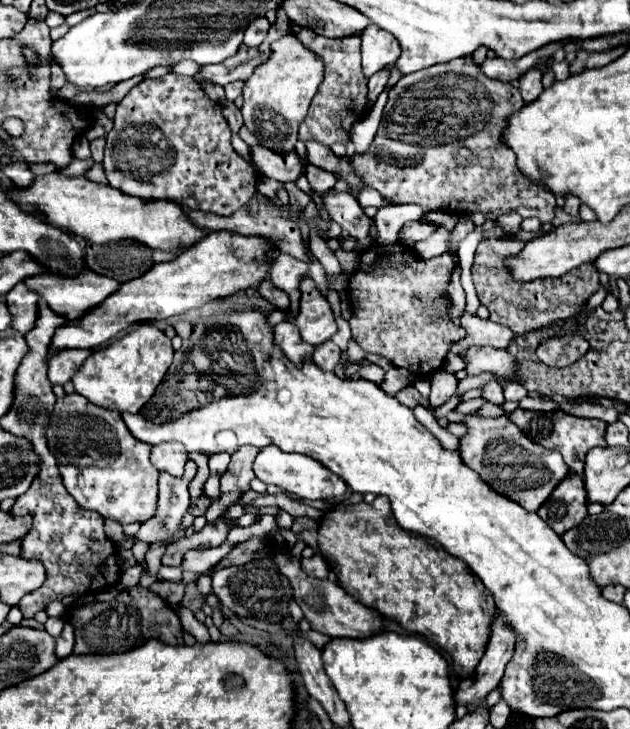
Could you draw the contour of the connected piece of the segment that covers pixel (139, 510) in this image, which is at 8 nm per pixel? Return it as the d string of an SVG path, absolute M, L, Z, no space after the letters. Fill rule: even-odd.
M66 394L62 400L56 400L56 408L50 416L50 426L46 430L48 446L52 454L56 456L60 474L64 478L64 486L68 494L78 502L84 510L94 510L102 514L108 520L116 520L120 524L132 524L132 522L144 522L154 516L156 512L156 500L158 500L158 470L150 462L150 444L142 444L140 440L134 440L130 432L126 432L126 424L122 424L122 418L118 412L100 408L90 404L80 394Z

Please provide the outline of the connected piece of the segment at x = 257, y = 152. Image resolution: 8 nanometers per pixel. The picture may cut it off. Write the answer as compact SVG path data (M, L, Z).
M252 146L250 148L250 160L252 160L252 164L260 176L274 178L280 182L296 180L304 172L304 166L302 166L300 158L296 156L296 152L276 154L276 152L270 152L268 148Z

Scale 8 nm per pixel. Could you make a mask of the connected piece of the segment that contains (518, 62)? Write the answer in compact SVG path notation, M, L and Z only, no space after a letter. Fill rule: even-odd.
M552 42L552 44L546 44L542 48L538 48L536 52L530 52L522 58L516 58L516 60L502 60L498 56L494 58L486 58L482 64L480 64L480 70L492 78L492 80L500 80L500 82L514 82L518 80L526 70L530 70L532 66L536 66L538 62L544 62L546 58L550 58L558 48L562 48L566 42Z

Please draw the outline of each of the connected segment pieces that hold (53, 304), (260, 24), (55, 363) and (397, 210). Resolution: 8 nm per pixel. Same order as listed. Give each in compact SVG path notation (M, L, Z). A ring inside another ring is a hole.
M94 272L78 276L78 280L66 280L66 276L38 274L26 278L24 286L38 292L38 296L48 302L52 312L68 320L80 316L82 310L90 310L94 308L94 304L100 304L114 288L118 288L118 282Z
M264 16L254 18L254 20L248 24L246 32L244 32L244 44L248 44L248 46L258 46L258 44L262 44L264 38L266 38L266 34L268 34L268 28L270 28L268 18L264 18Z
M72 350L72 352L60 352L48 362L48 380L52 386L64 386L72 380L72 376L78 372L80 364L90 356L90 350Z
M396 204L396 206L380 208L374 216L376 230L378 230L378 242L394 244L404 224L419 220L422 214L424 210L417 204Z

